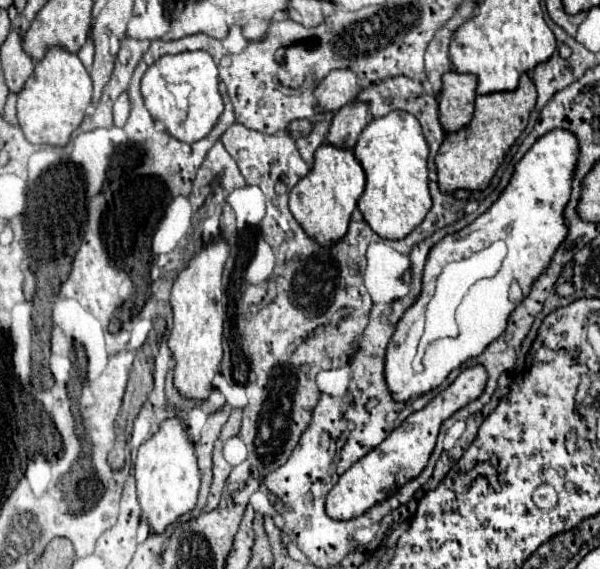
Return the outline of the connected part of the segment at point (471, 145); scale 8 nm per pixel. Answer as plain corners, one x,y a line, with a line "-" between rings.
528,75
520,77
520,85
516,91
478,95
474,119
470,121
470,125
466,125
458,133
448,133
436,155
438,185
442,193
454,193
458,189
484,191
490,185
498,167
502,165
508,149
526,129
534,105
536,105
536,89
534,83
528,79

